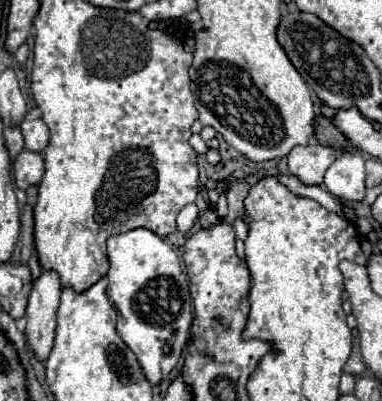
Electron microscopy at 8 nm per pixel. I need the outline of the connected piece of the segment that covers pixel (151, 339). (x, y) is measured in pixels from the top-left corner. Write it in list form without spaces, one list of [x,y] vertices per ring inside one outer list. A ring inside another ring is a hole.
[[[135,228],[107,238],[107,296],[117,308],[117,334],[137,354],[145,376],[159,384],[179,362],[193,322],[189,280],[173,248],[147,228]]]

